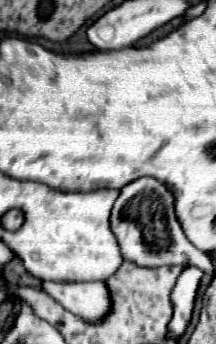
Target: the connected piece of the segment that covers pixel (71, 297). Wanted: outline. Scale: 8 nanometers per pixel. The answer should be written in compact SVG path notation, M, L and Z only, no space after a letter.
M44 281L42 289L66 311L82 317L86 323L102 320L111 307L110 293L102 281L88 283Z

